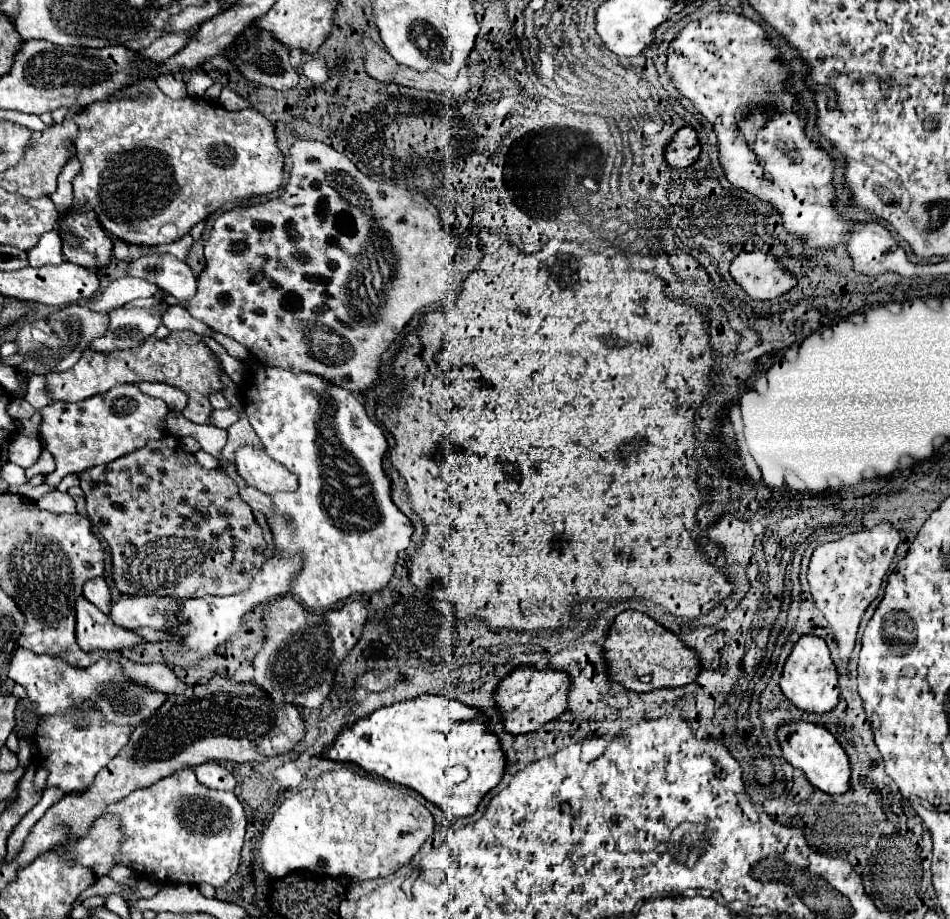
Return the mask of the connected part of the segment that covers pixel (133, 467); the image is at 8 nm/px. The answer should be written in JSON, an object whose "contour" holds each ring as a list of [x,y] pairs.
{"contour":[[[165,437],[161,441],[149,441],[145,449],[139,449],[137,453],[129,453],[129,457],[119,457],[117,461],[109,465],[99,465],[93,469],[87,469],[79,477],[79,487],[85,493],[87,501],[87,515],[91,523],[97,527],[101,537],[109,543],[111,555],[113,555],[113,581],[117,589],[123,595],[147,595],[147,593],[157,593],[157,595],[175,595],[179,599],[189,599],[189,597],[203,597],[203,595],[233,595],[249,589],[251,579],[261,571],[265,563],[265,549],[267,543],[263,539],[263,531],[257,525],[251,507],[241,499],[237,483],[223,473],[221,469],[203,469],[193,453],[187,453],[177,437]]]}

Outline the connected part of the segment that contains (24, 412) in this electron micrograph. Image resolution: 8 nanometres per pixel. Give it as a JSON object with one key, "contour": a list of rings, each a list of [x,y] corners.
{"contour":[[[15,397],[9,405],[9,413],[13,419],[23,419],[23,417],[31,417],[33,415],[33,407],[23,399],[23,397]]]}

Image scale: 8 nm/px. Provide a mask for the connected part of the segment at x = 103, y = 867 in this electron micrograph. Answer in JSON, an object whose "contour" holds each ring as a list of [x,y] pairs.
{"contour":[[[103,815],[85,837],[69,845],[69,851],[77,855],[81,865],[91,867],[95,875],[101,877],[109,875],[115,867],[115,857],[119,855],[123,841],[125,837],[119,829],[119,819],[113,815]]]}

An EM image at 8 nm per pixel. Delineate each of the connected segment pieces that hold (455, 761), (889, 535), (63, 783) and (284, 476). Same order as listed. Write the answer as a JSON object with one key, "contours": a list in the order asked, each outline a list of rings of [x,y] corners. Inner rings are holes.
{"contours":[[[[421,695],[417,699],[393,703],[389,707],[375,711],[371,717],[361,719],[355,725],[347,727],[337,737],[333,747],[325,751],[325,757],[335,761],[353,761],[369,773],[377,773],[389,781],[405,785],[417,791],[429,803],[443,809],[449,817],[473,815],[477,811],[479,801],[485,797],[485,793],[489,793],[493,787],[499,785],[505,771],[505,753],[495,733],[487,727],[487,717],[475,707],[467,707],[463,703],[451,703],[451,699],[441,695]],[[455,765],[463,765],[469,769],[467,781],[461,783],[445,781],[445,771]]],[[[875,525],[873,529],[865,529],[843,539],[823,543],[813,551],[807,579],[811,585],[811,595],[815,597],[817,609],[827,617],[831,629],[837,635],[839,655],[843,661],[849,659],[855,647],[855,635],[859,629],[859,621],[871,601],[877,597],[883,575],[887,573],[895,549],[899,545],[899,529],[893,525]]],[[[49,717],[45,725],[35,729],[35,743],[39,747],[39,763],[49,769],[47,787],[59,787],[63,793],[73,793],[77,789],[85,789],[89,781],[101,771],[121,747],[127,745],[131,727],[119,725],[101,725],[97,717],[89,717],[89,727],[73,729],[69,725],[73,717]]],[[[245,447],[237,451],[235,461],[241,479],[265,495],[279,491],[297,491],[297,477],[283,465],[277,465],[277,461],[273,461],[265,451]]]]}

